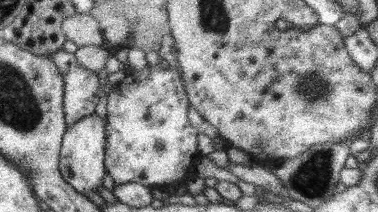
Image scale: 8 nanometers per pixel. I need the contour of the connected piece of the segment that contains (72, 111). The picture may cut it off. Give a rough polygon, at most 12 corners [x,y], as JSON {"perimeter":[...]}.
{"perimeter":[[61,48],[49,57],[63,76],[64,122],[96,111],[97,73]]}

